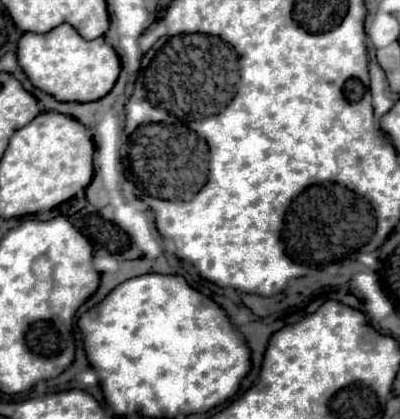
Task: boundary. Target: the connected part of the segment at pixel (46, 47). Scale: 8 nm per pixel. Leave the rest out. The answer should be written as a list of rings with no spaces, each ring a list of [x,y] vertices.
[[[69,23],[43,35],[25,33],[19,41],[17,57],[31,83],[57,101],[97,101],[113,89],[121,73],[119,55],[103,37],[87,41]]]

